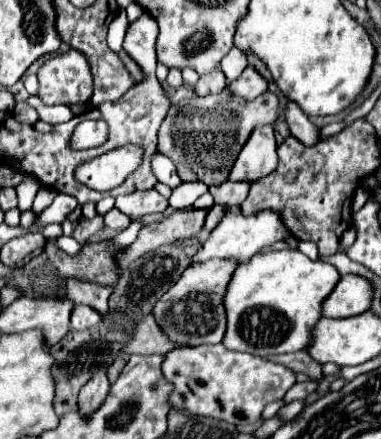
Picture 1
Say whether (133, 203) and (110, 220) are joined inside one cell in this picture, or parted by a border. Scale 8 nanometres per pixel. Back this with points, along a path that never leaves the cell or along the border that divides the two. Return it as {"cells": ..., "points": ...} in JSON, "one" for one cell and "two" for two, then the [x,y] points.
{"cells":"two","points":[[115,207],[117,207],[117,209],[120,209],[123,213],[125,213],[125,215],[128,215],[131,219]]}

